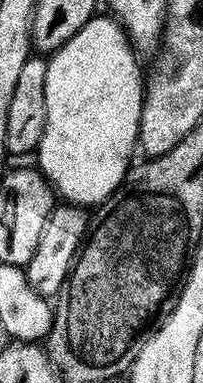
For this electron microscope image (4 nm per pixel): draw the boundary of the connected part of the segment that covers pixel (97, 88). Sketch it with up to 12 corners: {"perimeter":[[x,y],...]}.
{"perimeter":[[129,35],[49,56],[36,167],[67,204],[122,186],[144,98]]}

